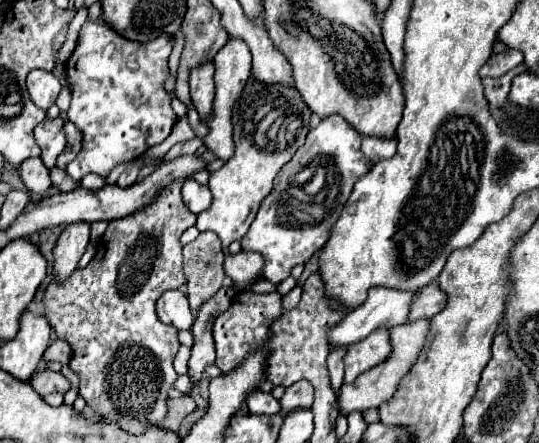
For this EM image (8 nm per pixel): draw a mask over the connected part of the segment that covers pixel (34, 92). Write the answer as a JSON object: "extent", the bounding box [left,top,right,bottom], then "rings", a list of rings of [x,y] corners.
{"extent":[27,70,61,110],"rings":[[[31,70],[27,76],[27,90],[31,94],[31,100],[41,110],[47,110],[55,104],[57,94],[61,92],[61,82],[47,70]]]}

